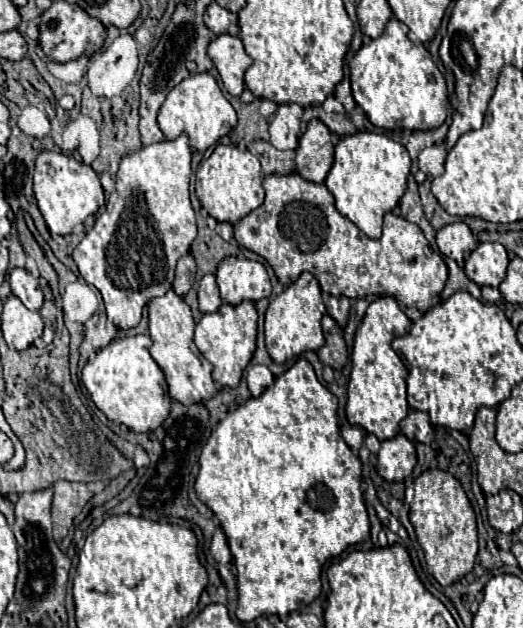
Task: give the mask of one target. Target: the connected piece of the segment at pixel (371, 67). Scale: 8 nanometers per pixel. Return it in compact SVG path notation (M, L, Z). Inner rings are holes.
M390 19L382 37L364 45L350 61L350 83L352 95L357 105L364 109L368 119L376 127L384 129L412 129L412 131L430 131L438 129L447 117L448 92L445 78L430 59L430 53L422 45L414 45L406 37L406 25L398 19Z

